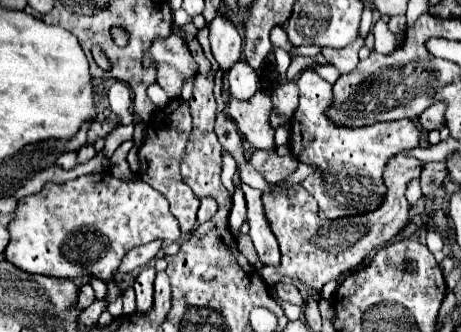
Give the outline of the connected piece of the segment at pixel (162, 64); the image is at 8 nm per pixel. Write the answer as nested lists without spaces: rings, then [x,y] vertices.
[[[178,34],[156,38],[150,48],[144,50],[142,66],[150,68],[152,64],[156,64],[156,82],[170,94],[170,98],[178,98],[184,80],[198,72],[198,64]]]

